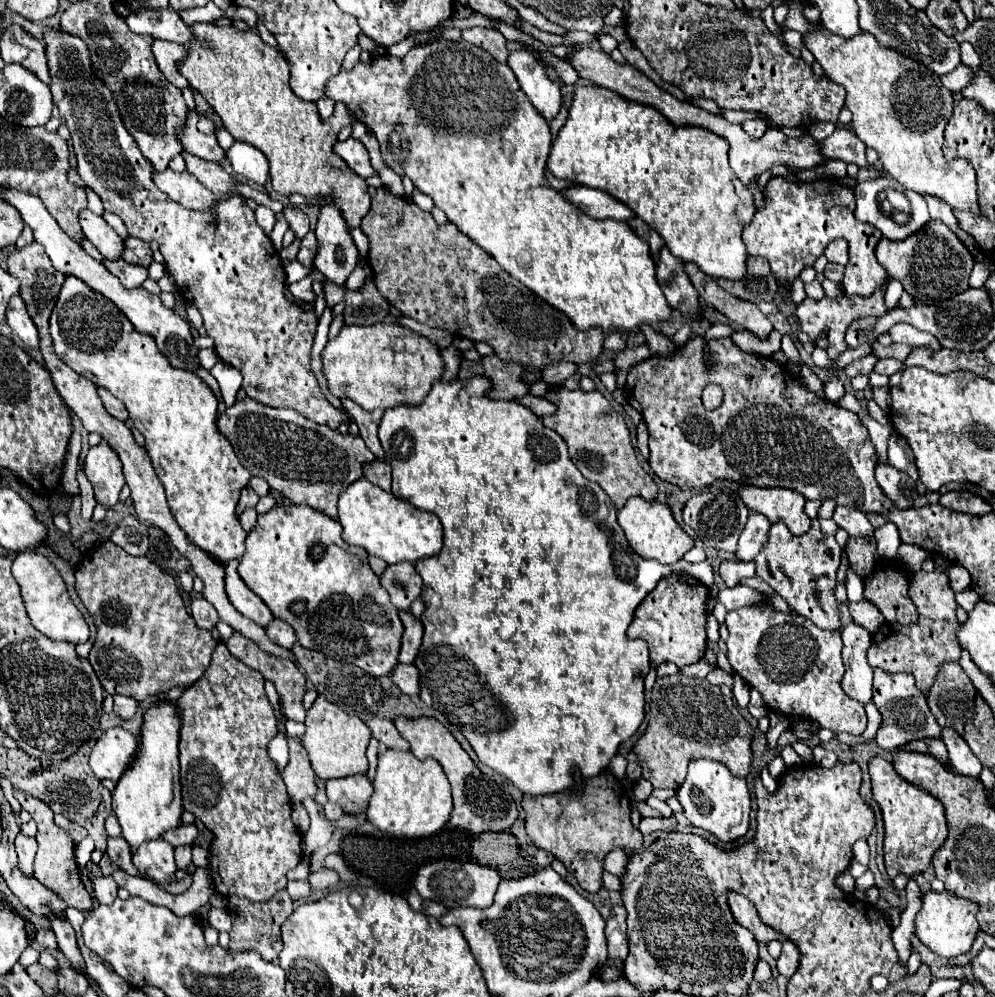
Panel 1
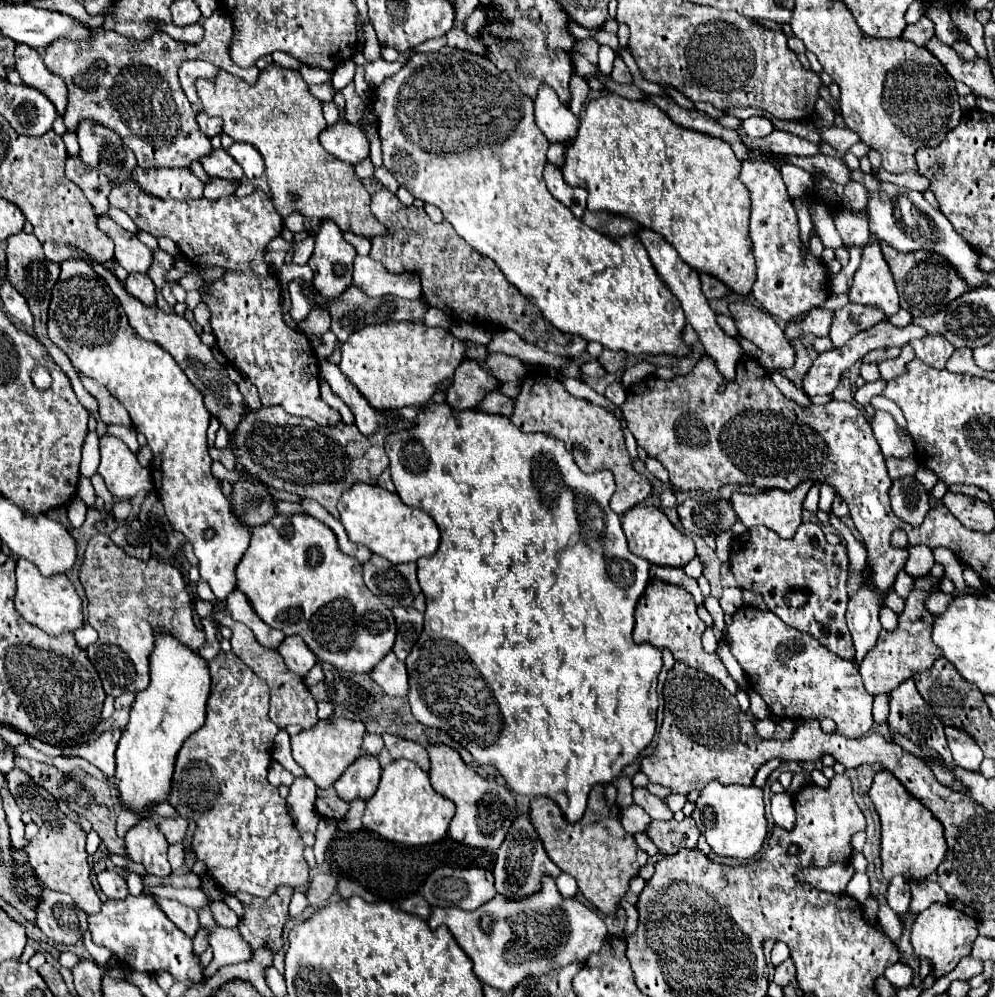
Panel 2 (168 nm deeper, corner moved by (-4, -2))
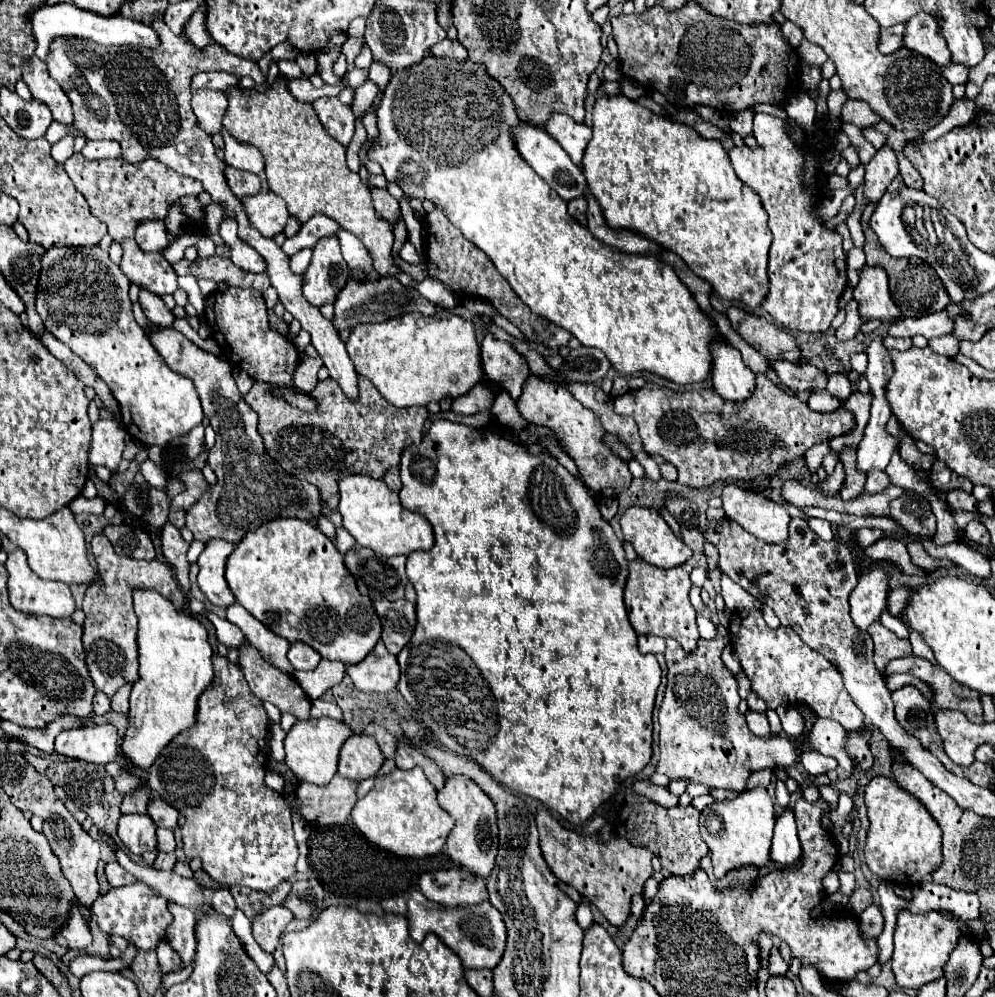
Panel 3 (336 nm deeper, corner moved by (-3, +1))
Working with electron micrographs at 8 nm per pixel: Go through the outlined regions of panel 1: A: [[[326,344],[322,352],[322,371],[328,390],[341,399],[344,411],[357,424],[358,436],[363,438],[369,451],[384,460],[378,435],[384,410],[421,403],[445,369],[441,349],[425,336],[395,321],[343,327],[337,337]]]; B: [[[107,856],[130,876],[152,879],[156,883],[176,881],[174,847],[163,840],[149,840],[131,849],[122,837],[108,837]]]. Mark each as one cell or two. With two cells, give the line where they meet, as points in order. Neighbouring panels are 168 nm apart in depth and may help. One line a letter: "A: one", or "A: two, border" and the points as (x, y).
A: two, border (340, 398), (346, 396), (367, 410), (377, 407), (383, 410)
B: two, border (132, 849), (130, 851), (131, 862), (148, 877)

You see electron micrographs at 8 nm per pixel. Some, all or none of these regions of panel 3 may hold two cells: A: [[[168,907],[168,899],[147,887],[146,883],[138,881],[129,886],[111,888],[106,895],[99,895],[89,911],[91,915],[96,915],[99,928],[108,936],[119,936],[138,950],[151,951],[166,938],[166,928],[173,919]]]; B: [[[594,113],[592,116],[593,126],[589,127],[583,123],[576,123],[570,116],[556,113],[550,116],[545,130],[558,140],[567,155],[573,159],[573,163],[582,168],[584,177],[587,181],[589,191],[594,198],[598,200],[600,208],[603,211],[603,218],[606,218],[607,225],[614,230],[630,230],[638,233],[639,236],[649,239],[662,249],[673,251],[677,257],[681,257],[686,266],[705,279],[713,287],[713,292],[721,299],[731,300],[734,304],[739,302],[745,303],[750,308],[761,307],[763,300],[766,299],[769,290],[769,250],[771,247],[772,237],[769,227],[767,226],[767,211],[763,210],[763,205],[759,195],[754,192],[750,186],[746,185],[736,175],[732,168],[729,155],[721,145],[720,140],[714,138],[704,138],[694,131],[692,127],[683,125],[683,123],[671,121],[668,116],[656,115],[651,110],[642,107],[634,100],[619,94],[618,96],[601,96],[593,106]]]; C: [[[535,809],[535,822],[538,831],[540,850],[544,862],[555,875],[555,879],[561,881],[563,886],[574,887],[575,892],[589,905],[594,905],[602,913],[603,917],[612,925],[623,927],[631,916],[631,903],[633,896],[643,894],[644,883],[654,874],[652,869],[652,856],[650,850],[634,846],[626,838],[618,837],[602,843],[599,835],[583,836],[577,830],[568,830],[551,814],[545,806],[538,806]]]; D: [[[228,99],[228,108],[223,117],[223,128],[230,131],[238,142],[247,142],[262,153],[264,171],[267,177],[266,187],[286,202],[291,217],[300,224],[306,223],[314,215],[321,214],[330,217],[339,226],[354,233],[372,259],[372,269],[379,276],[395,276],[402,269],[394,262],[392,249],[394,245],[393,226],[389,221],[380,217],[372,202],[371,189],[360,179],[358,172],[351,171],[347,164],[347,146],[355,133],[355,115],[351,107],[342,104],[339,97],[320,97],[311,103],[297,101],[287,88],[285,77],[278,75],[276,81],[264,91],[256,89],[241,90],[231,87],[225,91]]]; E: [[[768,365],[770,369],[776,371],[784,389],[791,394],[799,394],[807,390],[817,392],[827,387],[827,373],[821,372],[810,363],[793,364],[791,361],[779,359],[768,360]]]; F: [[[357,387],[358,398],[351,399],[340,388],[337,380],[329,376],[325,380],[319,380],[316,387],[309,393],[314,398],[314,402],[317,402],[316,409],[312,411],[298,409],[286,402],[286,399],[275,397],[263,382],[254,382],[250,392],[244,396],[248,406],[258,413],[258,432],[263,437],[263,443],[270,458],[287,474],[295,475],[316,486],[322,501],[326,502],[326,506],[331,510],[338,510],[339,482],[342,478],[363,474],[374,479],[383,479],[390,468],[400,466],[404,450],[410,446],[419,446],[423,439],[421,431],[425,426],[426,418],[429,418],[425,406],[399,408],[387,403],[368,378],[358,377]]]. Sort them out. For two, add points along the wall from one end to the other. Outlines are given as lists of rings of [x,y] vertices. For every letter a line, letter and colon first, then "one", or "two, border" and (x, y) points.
A: one
B: two, border (591, 127), (592, 135), (581, 158), (582, 168)
C: one
D: two, border (312, 104), (311, 107), (325, 130), (346, 146)
E: one
F: one

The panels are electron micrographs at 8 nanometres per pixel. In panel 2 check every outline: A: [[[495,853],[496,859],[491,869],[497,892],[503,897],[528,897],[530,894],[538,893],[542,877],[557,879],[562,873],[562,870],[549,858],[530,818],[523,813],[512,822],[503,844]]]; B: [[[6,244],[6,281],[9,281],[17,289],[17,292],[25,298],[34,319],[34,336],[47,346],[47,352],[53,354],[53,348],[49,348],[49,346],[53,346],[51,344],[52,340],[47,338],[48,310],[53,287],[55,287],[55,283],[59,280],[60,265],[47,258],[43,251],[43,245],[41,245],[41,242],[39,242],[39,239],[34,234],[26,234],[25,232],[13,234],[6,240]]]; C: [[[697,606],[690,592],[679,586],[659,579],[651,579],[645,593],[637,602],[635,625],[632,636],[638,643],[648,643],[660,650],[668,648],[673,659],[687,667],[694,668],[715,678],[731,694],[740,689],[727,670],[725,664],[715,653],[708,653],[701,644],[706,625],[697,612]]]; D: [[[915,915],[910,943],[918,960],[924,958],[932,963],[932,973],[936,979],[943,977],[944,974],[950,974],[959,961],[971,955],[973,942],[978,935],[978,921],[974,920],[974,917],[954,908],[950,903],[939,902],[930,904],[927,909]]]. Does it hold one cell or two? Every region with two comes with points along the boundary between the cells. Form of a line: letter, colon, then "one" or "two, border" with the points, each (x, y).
A: one
B: one
C: one
D: one

